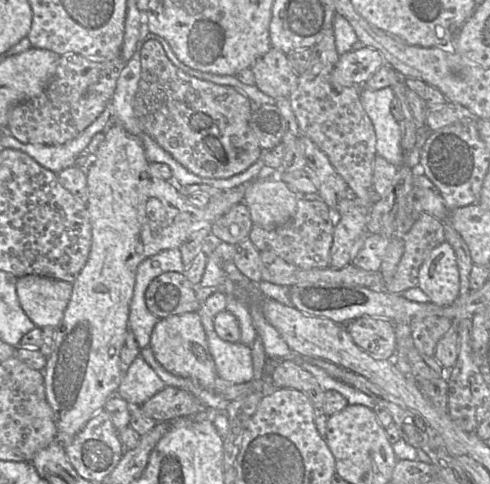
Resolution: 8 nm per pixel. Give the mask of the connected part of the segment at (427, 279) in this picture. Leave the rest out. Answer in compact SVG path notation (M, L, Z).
M447 241L436 246L418 272L418 287L438 306L447 306L459 296L459 271L453 248Z

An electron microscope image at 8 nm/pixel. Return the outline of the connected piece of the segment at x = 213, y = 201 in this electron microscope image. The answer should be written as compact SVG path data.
M118 124L104 131L104 140L85 167L87 176L87 210L91 224L91 249L85 266L72 283L73 289L63 319L54 332L54 348L43 370L45 392L57 428L55 441L69 446L87 422L100 410L119 388L123 375L120 352L128 326L130 302L133 296L138 265L146 258L166 249L179 248L190 234L208 227L231 207L242 203L248 184L225 190L210 198L204 207L195 207L179 192L173 180L164 180L150 168L144 148L135 136Z

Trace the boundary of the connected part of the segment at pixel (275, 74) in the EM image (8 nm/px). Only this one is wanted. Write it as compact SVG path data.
M277 49L269 50L250 68L254 85L271 98L288 97L297 86L298 75L291 68L287 54Z

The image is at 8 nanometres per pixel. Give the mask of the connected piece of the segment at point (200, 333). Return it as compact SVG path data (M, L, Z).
M198 311L160 319L153 328L149 346L155 359L165 370L180 377L193 379L203 388L229 402L254 393L263 395L272 389L278 389L273 388L268 376L241 384L232 384L222 380L217 374L209 351L207 337Z

